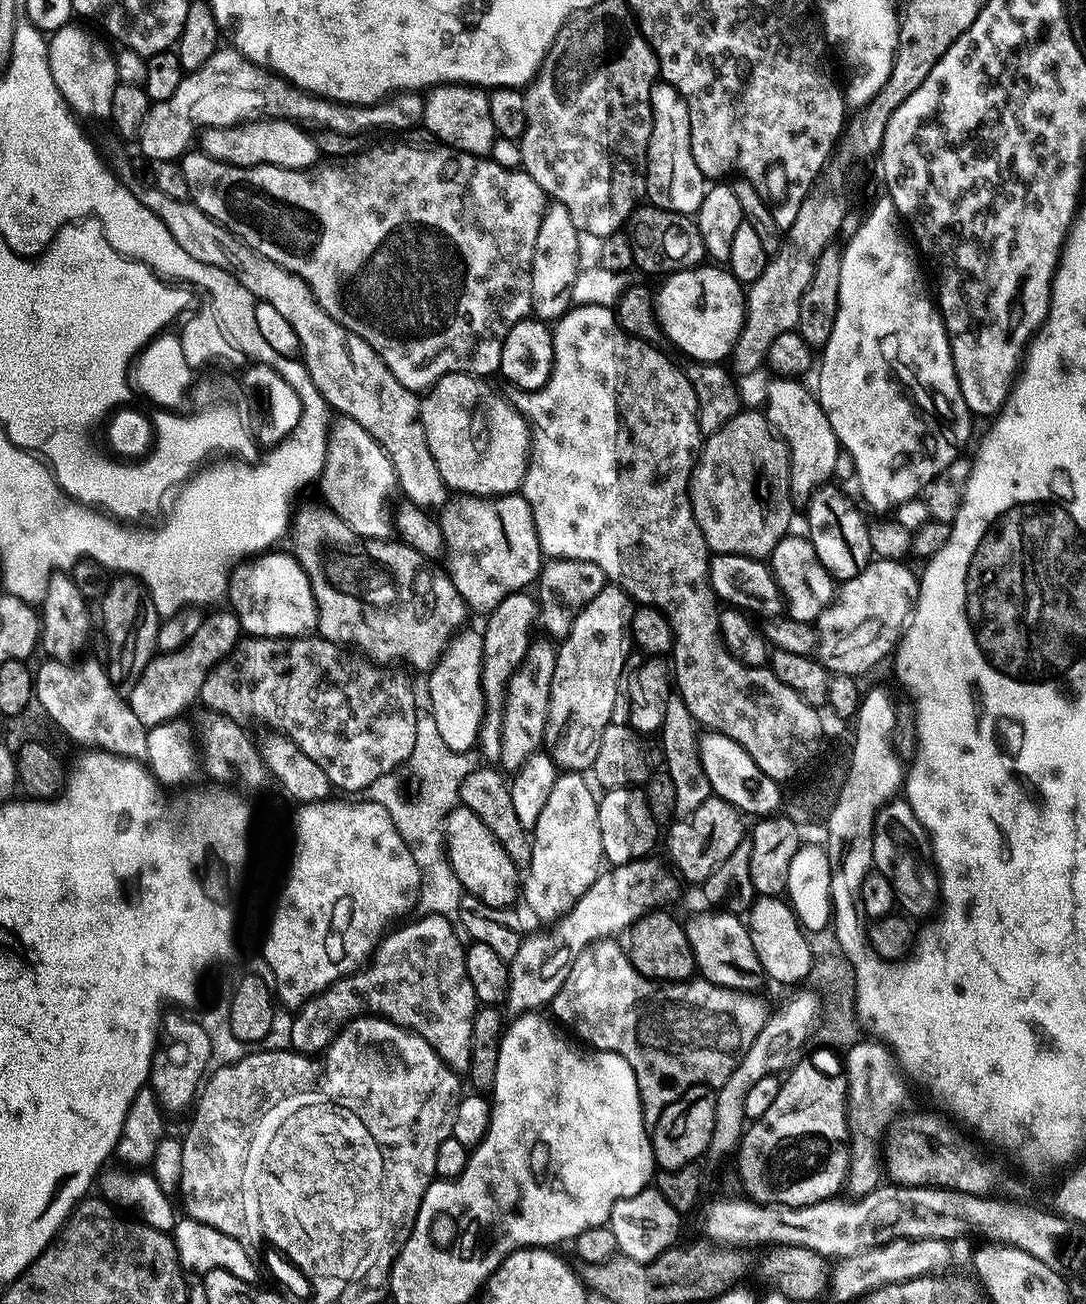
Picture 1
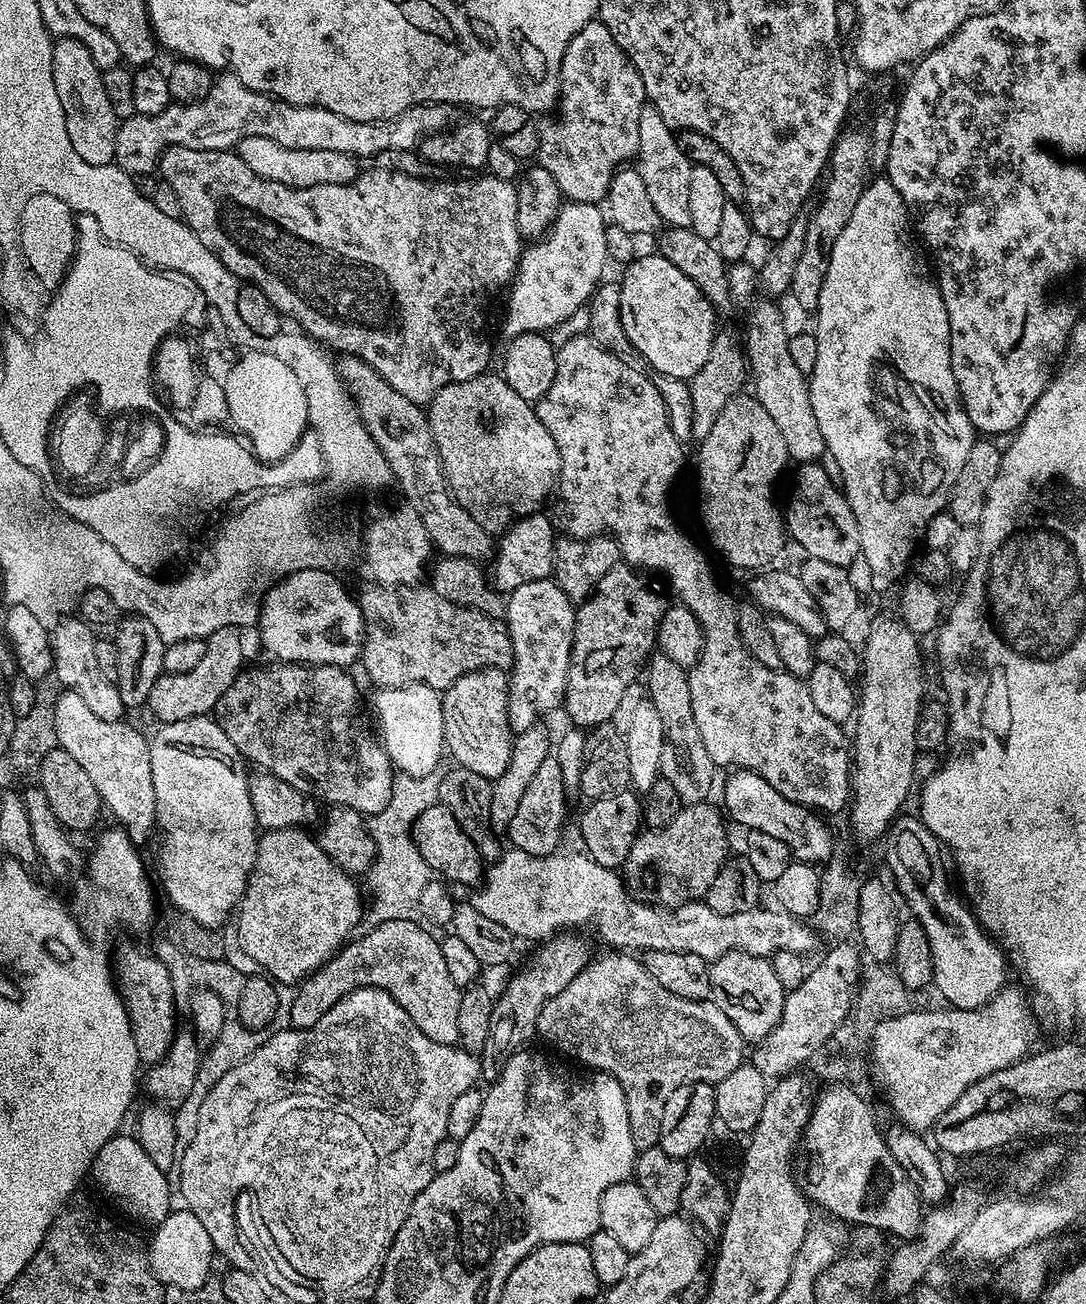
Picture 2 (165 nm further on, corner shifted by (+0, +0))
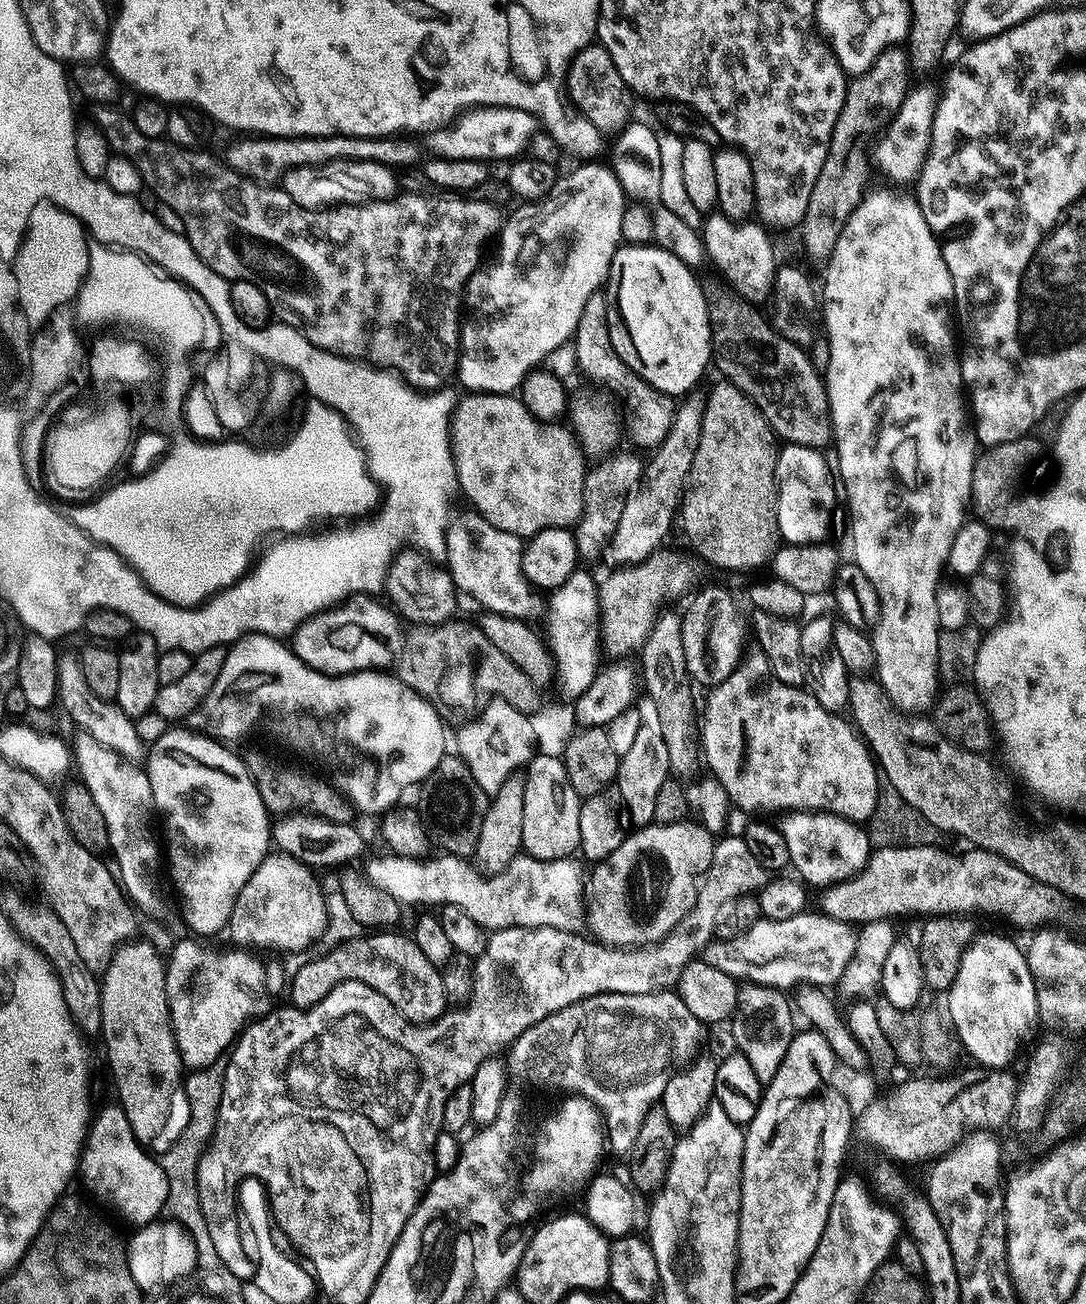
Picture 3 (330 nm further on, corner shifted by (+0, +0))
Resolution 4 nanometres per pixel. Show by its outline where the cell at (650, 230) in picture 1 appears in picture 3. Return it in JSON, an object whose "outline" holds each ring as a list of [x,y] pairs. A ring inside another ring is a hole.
{"outline":[[[727,294],[728,296],[720,296],[717,300],[713,299],[708,305],[708,321],[712,327],[712,359],[711,363],[716,364],[716,368],[721,373],[719,374],[723,379],[728,380],[734,386],[738,386],[738,390],[742,390],[742,394],[746,394],[746,398],[750,398],[750,402],[754,402],[754,406],[766,418],[768,425],[772,427],[773,432],[781,441],[790,444],[801,444],[807,448],[819,448],[821,450],[827,449],[833,443],[834,437],[832,435],[832,418],[828,414],[828,395],[824,389],[824,382],[818,368],[812,365],[811,360],[808,358],[807,351],[803,347],[795,344],[790,340],[782,339],[779,333],[776,332],[767,319],[762,315],[760,317],[760,310],[757,307],[747,303],[741,302],[735,295]]]}

